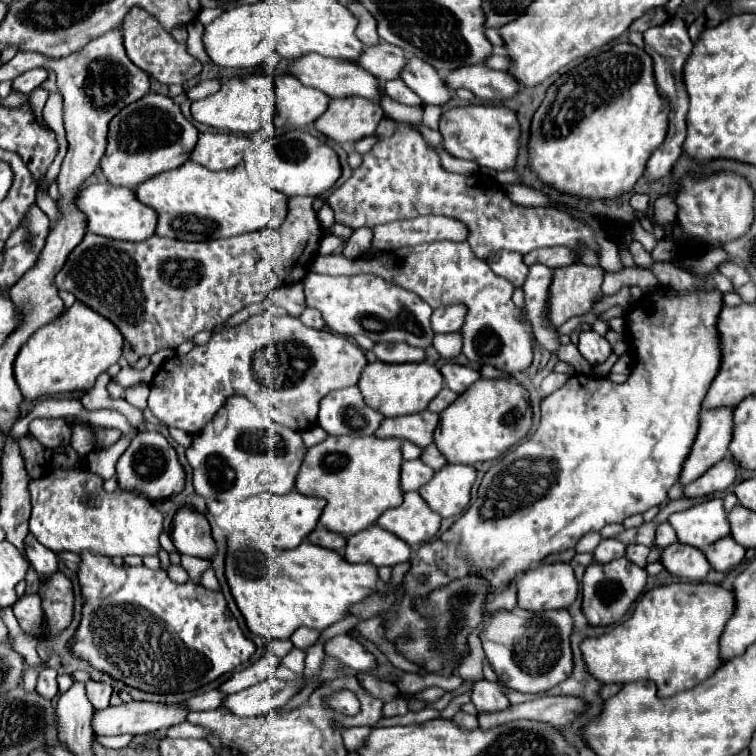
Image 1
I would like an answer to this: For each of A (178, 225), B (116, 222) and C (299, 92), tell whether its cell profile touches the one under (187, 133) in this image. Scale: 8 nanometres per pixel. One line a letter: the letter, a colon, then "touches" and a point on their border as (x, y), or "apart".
A: touches (161, 173)
B: touches (117, 185)
C: apart

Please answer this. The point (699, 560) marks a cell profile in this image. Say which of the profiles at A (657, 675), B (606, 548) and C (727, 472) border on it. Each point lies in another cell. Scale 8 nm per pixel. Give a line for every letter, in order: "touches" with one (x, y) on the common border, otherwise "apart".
A: touches (695, 581)
B: apart
C: apart

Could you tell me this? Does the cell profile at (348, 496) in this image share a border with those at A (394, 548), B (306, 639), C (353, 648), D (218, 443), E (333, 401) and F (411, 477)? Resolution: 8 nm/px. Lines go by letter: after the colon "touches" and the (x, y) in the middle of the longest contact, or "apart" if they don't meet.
A: touches (362, 529)
B: apart
C: apart
D: touches (299, 469)
E: touches (350, 436)
F: touches (399, 477)

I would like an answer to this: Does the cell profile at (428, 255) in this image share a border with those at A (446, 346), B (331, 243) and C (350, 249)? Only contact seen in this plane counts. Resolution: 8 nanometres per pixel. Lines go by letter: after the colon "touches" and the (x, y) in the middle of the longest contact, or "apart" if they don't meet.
A: touches (461, 341)
B: touches (329, 253)
C: touches (349, 257)

